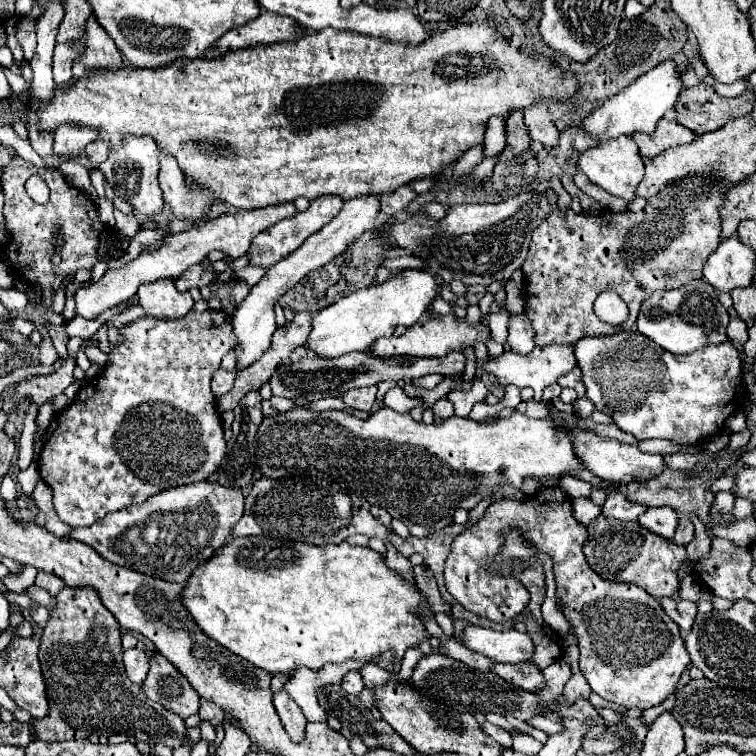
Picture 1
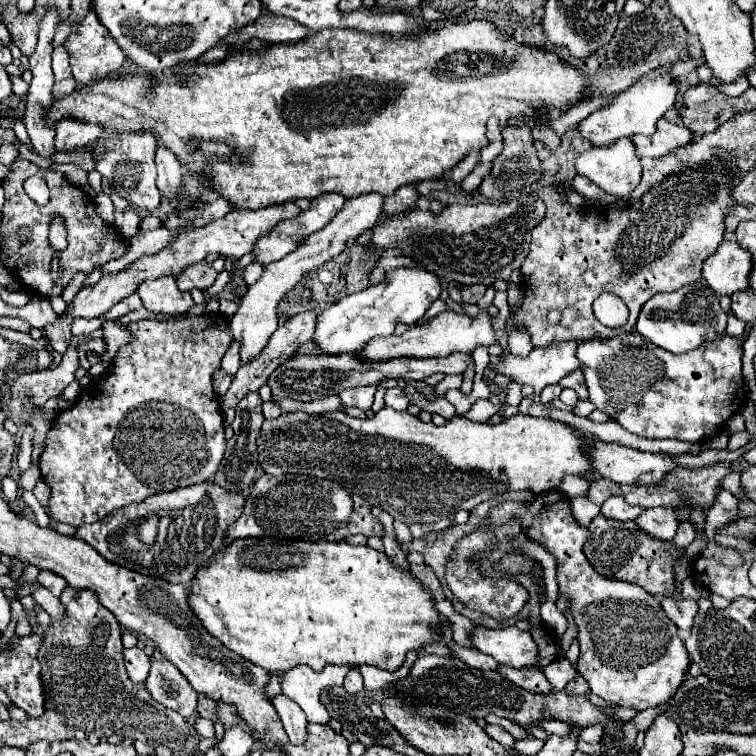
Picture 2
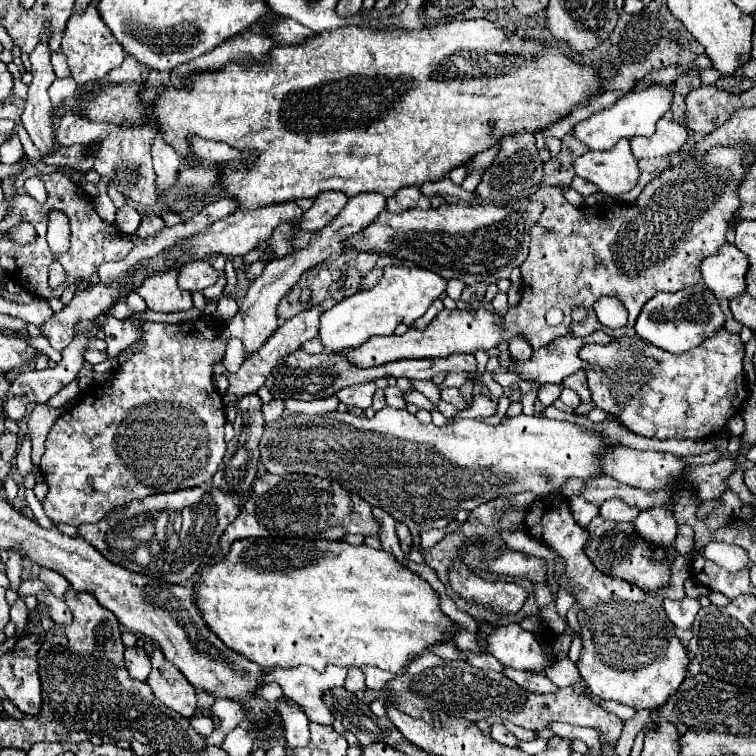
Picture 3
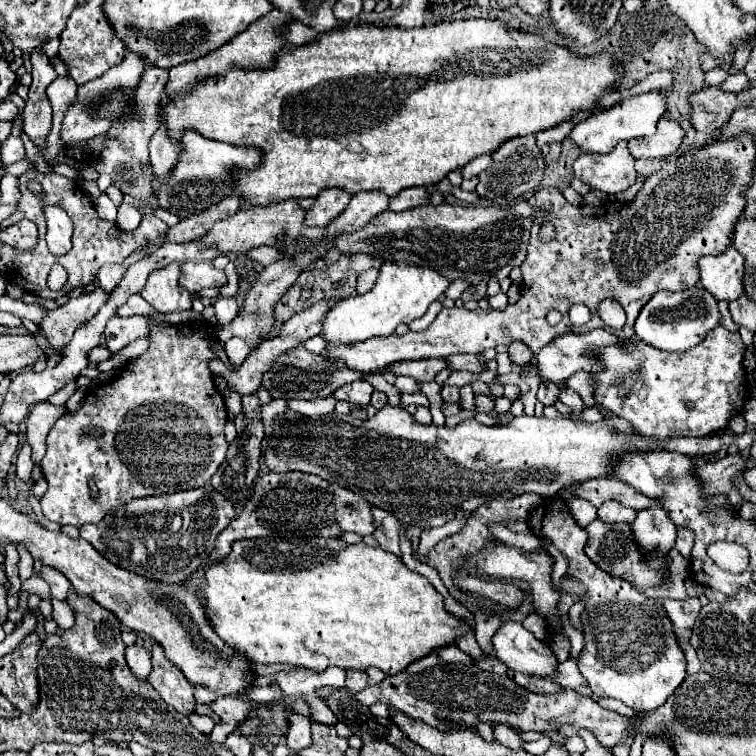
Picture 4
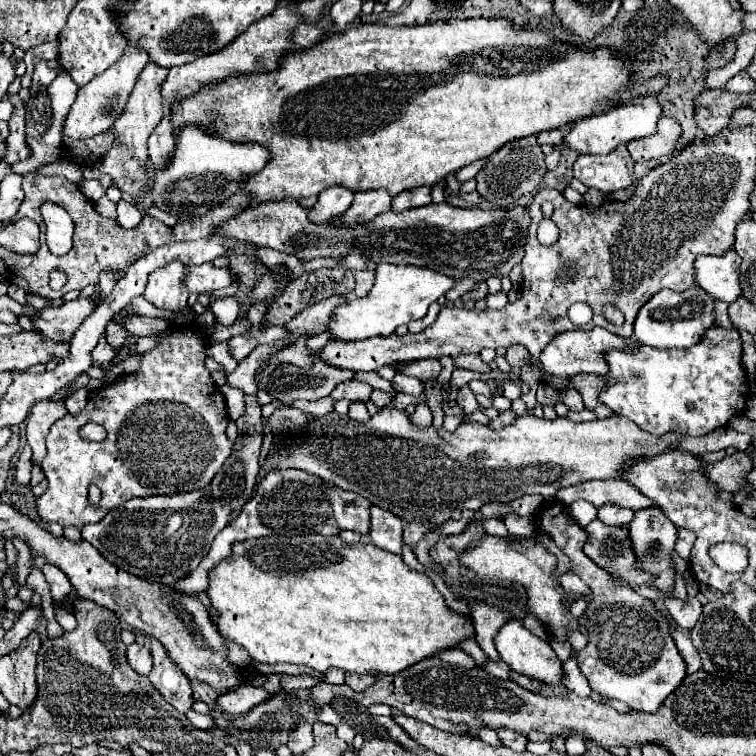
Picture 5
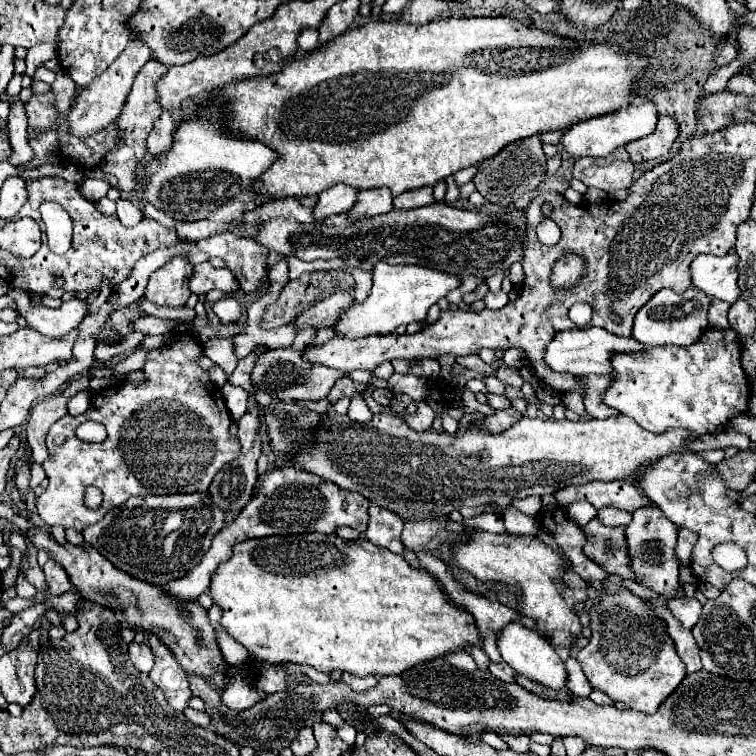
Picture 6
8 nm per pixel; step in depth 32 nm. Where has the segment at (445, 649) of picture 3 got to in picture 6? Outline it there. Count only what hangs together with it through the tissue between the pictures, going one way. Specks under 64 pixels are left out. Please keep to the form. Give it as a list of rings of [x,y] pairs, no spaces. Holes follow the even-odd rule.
[[[458,650],[458,652],[450,652],[450,654],[444,654],[442,656],[446,662],[450,662],[452,666],[456,666],[456,668],[460,668],[460,670],[476,670],[478,666],[476,666],[476,662],[474,662],[474,658],[470,656],[470,654],[466,654],[464,650]]]

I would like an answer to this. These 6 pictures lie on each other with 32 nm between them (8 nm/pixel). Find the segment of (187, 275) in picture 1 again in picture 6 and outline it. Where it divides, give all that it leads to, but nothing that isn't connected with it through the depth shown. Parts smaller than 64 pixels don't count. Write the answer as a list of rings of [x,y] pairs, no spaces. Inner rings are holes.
[[[210,262],[198,264],[192,268],[192,276],[188,278],[188,288],[194,294],[208,294],[210,290],[236,292],[240,286],[228,268],[214,268]]]

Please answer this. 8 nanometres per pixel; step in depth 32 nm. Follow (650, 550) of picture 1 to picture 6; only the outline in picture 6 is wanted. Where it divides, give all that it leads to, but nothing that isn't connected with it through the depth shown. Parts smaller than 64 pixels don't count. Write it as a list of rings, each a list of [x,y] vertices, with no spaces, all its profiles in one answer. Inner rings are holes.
[[[600,520],[588,522],[584,528],[586,544],[584,554],[594,560],[598,566],[602,566],[608,574],[622,576],[624,580],[638,582],[636,574],[630,568],[630,554],[624,538],[624,528],[612,528],[604,526]]]

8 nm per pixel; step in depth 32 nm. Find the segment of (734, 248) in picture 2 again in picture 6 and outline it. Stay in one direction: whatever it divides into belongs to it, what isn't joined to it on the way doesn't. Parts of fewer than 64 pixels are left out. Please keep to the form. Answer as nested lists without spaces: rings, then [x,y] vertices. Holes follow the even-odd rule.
[[[728,252],[726,256],[696,256],[692,262],[692,282],[696,288],[712,298],[734,302],[740,296],[738,288],[738,256]]]

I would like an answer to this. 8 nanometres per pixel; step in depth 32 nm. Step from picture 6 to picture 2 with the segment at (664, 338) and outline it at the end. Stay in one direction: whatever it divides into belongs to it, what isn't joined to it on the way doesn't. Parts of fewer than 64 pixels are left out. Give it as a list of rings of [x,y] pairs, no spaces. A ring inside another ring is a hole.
[[[692,282],[676,292],[654,294],[640,310],[636,330],[652,344],[672,352],[684,354],[704,342],[718,340],[726,330],[726,312],[720,308],[718,296],[704,282]]]

